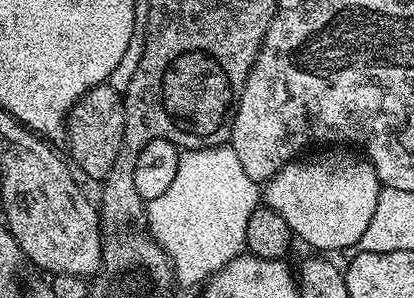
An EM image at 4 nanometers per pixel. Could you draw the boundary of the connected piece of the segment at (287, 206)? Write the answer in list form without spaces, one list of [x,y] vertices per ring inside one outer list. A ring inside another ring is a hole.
[[[345,151],[349,152],[327,152],[316,160],[296,158],[290,164],[284,165],[265,184],[266,207],[277,210],[277,214],[281,214],[285,222],[289,222],[292,233],[298,239],[300,236],[311,247],[311,250],[318,250],[323,254],[335,254],[345,248],[355,248],[361,234],[365,234],[365,230],[369,227],[373,210],[377,210],[377,198],[381,187],[377,170],[371,165],[366,155],[354,156],[354,151]]]

